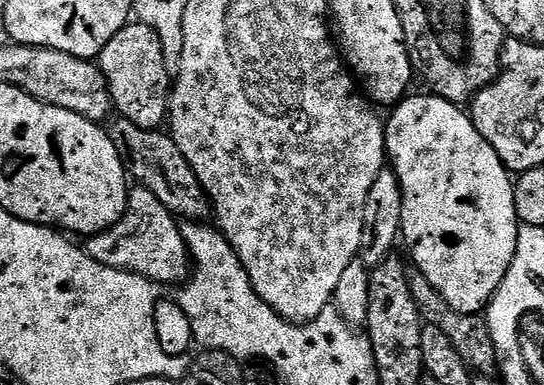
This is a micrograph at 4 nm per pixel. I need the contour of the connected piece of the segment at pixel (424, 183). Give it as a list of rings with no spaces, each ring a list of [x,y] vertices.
[[[419,94],[416,98],[414,96],[404,98],[390,111],[390,114],[392,113],[391,119],[388,117],[385,122],[387,157],[395,174],[399,177],[401,192],[403,193],[401,238],[404,243],[407,241],[407,250],[411,253],[412,260],[415,261],[412,262],[414,269],[421,271],[425,280],[429,280],[429,284],[433,284],[433,288],[437,288],[437,292],[445,300],[445,304],[449,304],[449,308],[462,314],[479,314],[486,311],[492,296],[495,295],[501,284],[501,280],[505,280],[505,276],[513,264],[513,256],[517,252],[517,236],[521,223],[515,214],[515,205],[513,204],[513,192],[515,191],[513,178],[502,160],[497,156],[497,152],[493,152],[489,140],[485,140],[485,136],[481,136],[481,132],[477,132],[471,115],[466,109],[460,108],[456,103],[444,98],[428,94]]]

